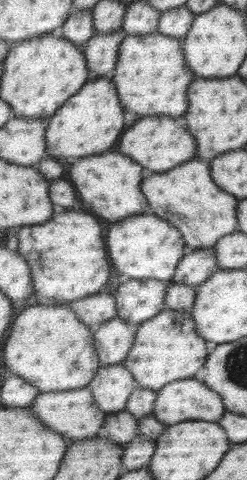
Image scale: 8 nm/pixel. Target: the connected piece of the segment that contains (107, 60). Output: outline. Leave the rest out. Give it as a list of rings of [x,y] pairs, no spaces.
[[[120,30],[110,34],[96,33],[83,46],[88,67],[88,82],[105,78],[111,80],[118,60],[119,46],[127,34]]]

